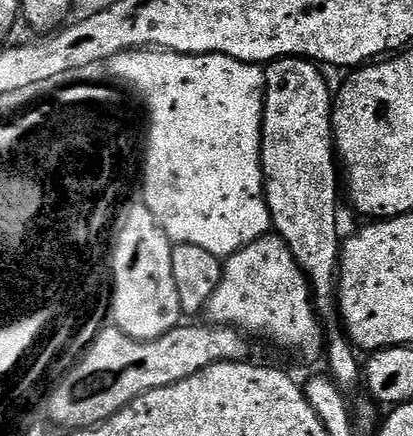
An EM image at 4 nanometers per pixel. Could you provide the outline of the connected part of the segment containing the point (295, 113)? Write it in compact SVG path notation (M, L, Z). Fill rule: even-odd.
M279 58L267 67L260 163L272 230L290 248L301 272L308 278L316 317L326 331L327 373L337 388L348 396L359 382L361 385L362 362L356 359L357 347L352 345L340 317L338 283L342 233L336 223L336 201L342 198L342 182L338 177L332 136L334 90L328 87L323 72L317 63L307 58Z

